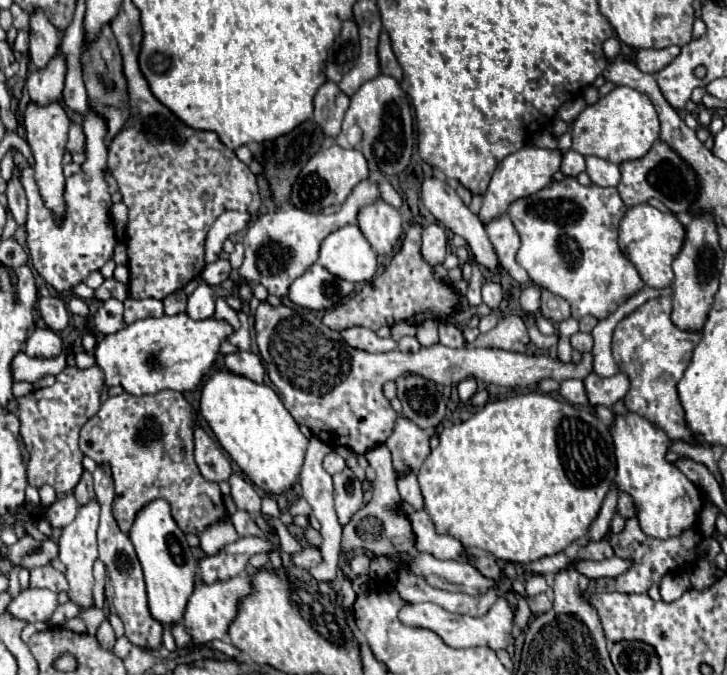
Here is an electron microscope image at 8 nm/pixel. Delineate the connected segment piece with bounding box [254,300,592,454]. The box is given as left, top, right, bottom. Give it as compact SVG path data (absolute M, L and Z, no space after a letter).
M266 300L260 302L258 310L254 312L254 332L256 332L256 344L260 350L260 358L264 360L264 366L268 370L268 378L276 386L284 406L288 412L294 416L294 420L302 426L308 426L316 438L326 442L328 446L344 446L350 448L356 454L364 454L370 448L384 444L388 436L394 430L394 422L398 414L390 406L388 398L384 396L384 384L388 380L396 380L406 374L418 374L424 376L426 380L432 380L442 386L452 386L458 384L470 376L476 376L484 380L486 384L496 384L496 386L532 386L538 384L544 378L554 378L558 382L570 380L570 378L586 378L592 372L592 352L584 352L582 360L578 364L574 362L560 362L548 356L528 356L520 352L506 352L498 348L448 348L442 344L430 346L430 348L420 348L418 352L404 354L400 350L384 352L384 354L370 354L358 348L348 346L338 332L326 328L318 316L314 316L308 310L302 308L288 308L284 304L280 306L270 306Z

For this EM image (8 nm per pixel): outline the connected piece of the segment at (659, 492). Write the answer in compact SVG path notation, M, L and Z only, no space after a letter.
M616 414L610 424L614 448L616 448L616 478L614 484L620 492L628 492L638 508L638 520L642 530L654 538L670 538L692 528L698 520L698 506L704 496L700 488L692 484L676 464L666 460L666 452L672 440L664 430L638 414Z

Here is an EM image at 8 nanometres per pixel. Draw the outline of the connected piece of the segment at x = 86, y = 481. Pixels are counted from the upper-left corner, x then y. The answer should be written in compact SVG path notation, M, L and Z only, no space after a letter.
M84 472L82 474L82 480L74 488L74 498L76 498L76 502L80 506L84 506L84 504L88 504L88 502L92 502L96 498L94 488L92 488L92 474L90 472Z

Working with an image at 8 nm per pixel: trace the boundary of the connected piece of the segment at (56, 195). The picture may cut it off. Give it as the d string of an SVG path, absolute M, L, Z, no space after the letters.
M54 102L46 108L36 106L36 104L28 104L24 110L24 128L26 128L26 140L32 148L32 156L34 156L34 178L36 184L40 188L40 196L46 204L46 208L54 214L54 220L58 226L62 226L62 218L66 212L66 202L64 202L64 174L62 174L62 156L66 152L66 142L68 142L68 128L70 128L70 120L64 112L64 106L60 102Z

